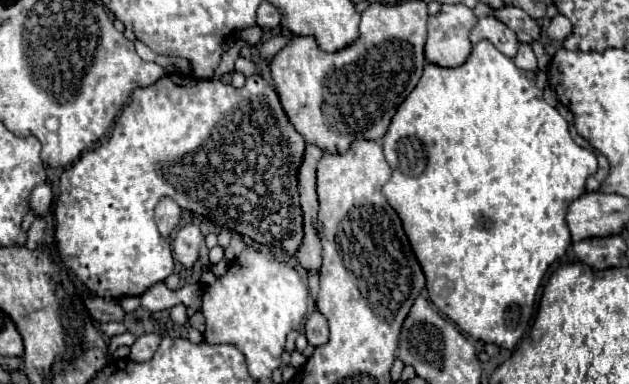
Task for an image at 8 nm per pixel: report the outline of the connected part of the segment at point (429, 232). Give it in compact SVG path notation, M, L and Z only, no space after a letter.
M479 41L477 45L473 45L469 59L455 69L453 67L445 69L439 65L427 63L421 81L407 95L407 99L399 105L395 117L391 119L391 125L385 133L385 137L381 139L385 159L387 159L389 167L393 169L391 181L383 187L383 195L403 221L403 229L405 229L409 243L417 255L417 261L421 263L421 269L425 273L429 299L435 303L435 307L441 313L445 313L451 321L455 321L461 327L461 331L465 331L473 339L479 339L485 343L495 343L495 345L505 347L505 349L513 349L521 341L521 337L525 335L529 321L531 321L531 313L533 313L535 293L541 285L541 277L545 275L547 267L553 261L557 261L559 257L565 255L565 251L571 243L571 233L565 227L567 207L573 199L577 199L579 195L585 193L585 179L597 171L595 153L579 147L571 139L567 121L541 95L543 95L543 91L537 87L535 71L517 69L513 59L499 53L489 41Z

